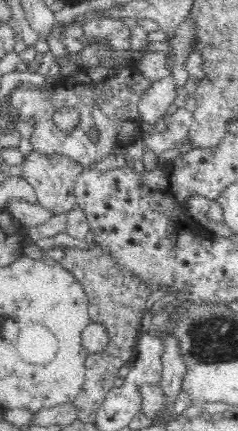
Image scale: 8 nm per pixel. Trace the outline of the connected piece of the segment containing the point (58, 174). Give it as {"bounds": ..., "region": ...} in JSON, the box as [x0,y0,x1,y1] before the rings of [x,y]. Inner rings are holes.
{"bounds":[20,150,86,215],"region":[[[32,150],[28,156],[23,158],[20,167],[22,168],[22,176],[34,188],[37,202],[42,208],[51,210],[54,215],[66,213],[74,208],[76,202],[75,178],[86,169],[82,164],[70,160],[68,157],[57,156],[56,154],[47,156]]]}

